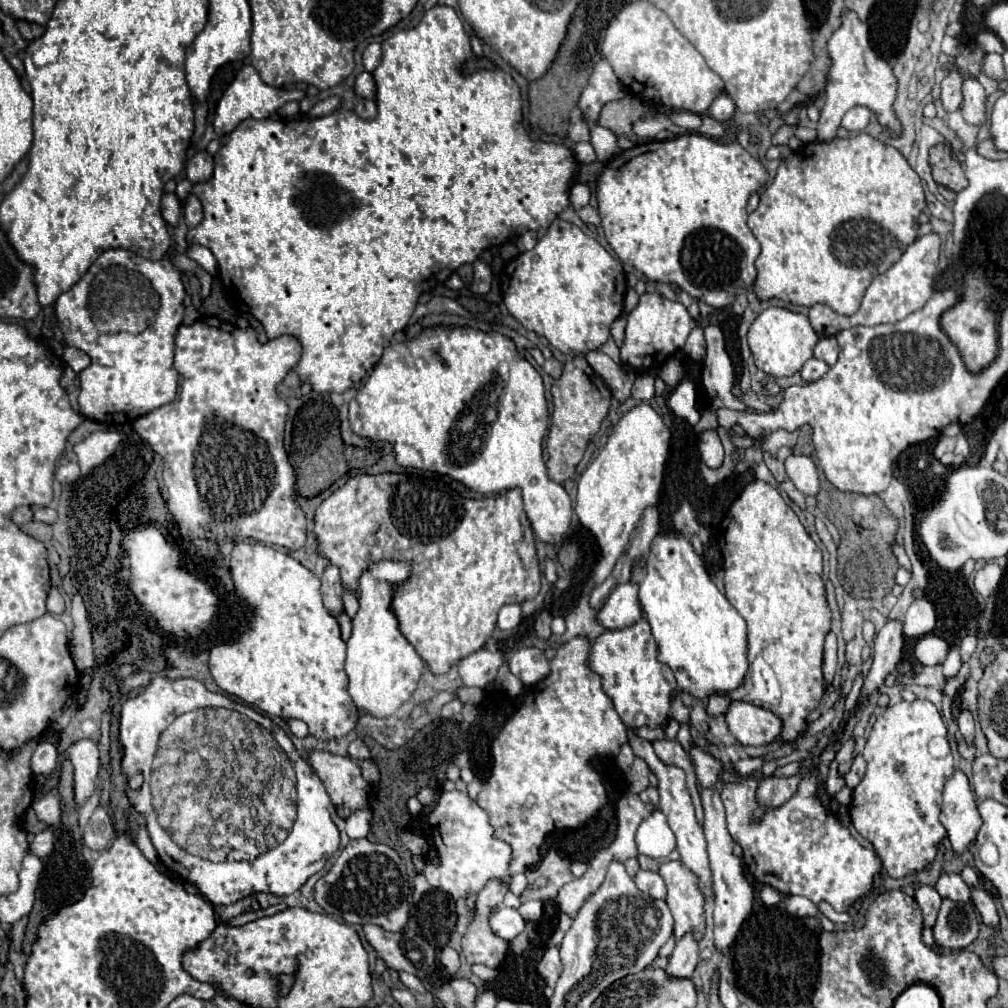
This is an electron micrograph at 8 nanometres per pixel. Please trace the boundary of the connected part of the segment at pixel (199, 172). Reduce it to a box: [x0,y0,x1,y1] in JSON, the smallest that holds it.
[187,152,213,184]

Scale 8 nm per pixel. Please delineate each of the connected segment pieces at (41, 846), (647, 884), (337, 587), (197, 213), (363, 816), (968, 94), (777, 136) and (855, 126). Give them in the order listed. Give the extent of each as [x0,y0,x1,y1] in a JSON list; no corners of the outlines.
[[31,830,55,858],[635,870,667,900],[321,564,343,616],[183,194,203,228],[345,808,373,838],[961,78,987,126],[773,124,797,144],[841,106,873,132]]

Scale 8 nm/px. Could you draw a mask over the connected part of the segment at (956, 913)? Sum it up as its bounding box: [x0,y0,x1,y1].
[933,900,979,950]

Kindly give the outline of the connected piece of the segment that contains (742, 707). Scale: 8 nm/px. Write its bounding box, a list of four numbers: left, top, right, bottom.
[725,702,783,746]

